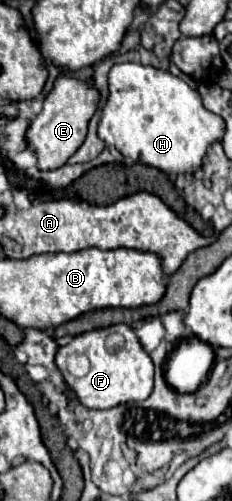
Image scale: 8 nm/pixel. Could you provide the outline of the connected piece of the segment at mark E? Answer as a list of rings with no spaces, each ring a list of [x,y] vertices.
[[[60,75],[56,79],[54,89],[44,99],[42,111],[36,115],[36,119],[30,123],[26,131],[26,145],[32,153],[36,153],[36,167],[40,171],[58,169],[66,165],[72,153],[76,153],[76,149],[84,143],[86,127],[96,111],[96,103],[98,91],[88,81],[80,81],[68,75]]]

